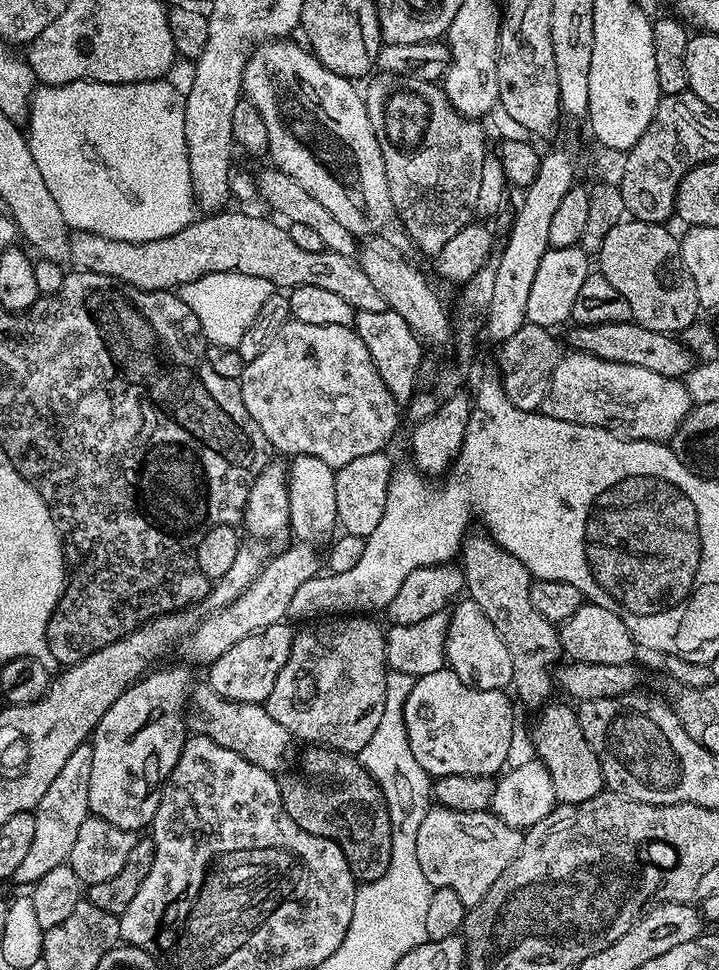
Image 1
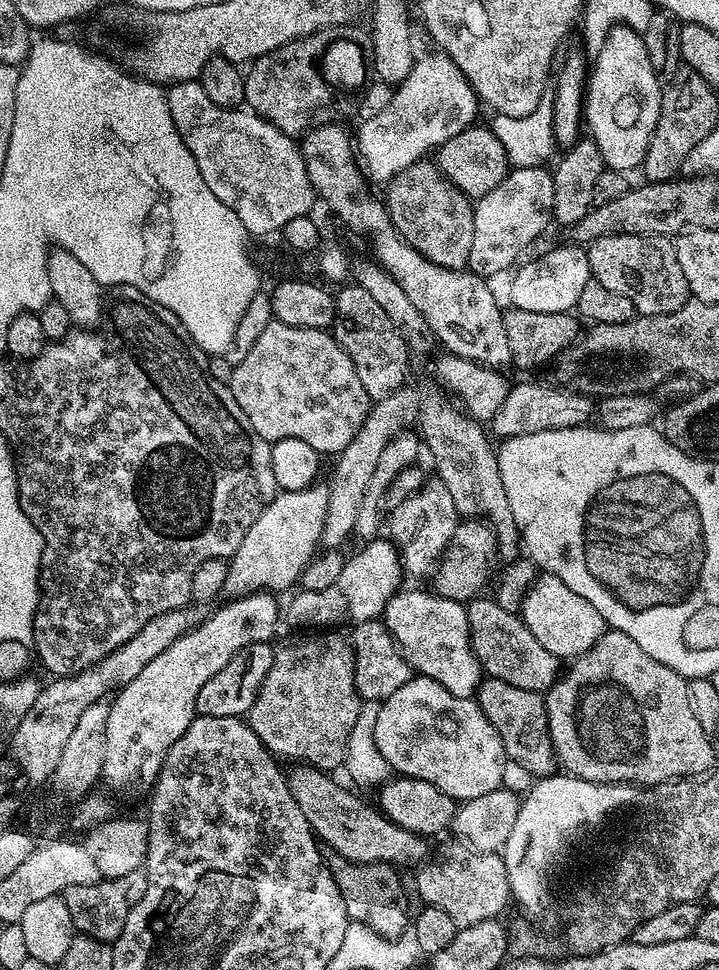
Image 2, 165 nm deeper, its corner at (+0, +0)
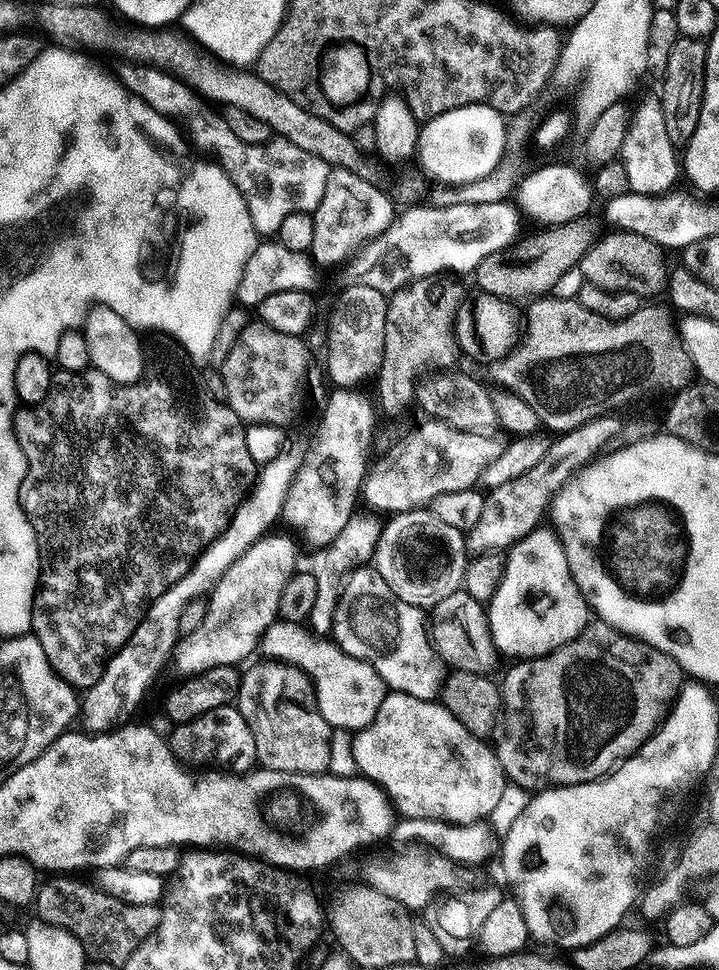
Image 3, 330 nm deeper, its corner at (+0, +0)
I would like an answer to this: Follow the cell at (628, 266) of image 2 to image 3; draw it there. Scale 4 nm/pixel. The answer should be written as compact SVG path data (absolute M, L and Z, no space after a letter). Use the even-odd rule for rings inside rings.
M608 230L603 233L586 250L578 267L582 270L585 281L607 292L633 292L641 298L656 296L665 291L670 275L670 263L665 249L650 238L642 238L642 234ZM612 231L612 232L608 232ZM608 232L608 233L607 233Z

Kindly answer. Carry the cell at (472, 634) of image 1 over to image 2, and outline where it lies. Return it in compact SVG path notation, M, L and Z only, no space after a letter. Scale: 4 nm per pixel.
M397 592L384 607L384 625L396 639L406 662L419 675L438 682L455 696L475 697L476 689L480 687L482 669L472 649L468 609L459 600L442 598L428 592Z

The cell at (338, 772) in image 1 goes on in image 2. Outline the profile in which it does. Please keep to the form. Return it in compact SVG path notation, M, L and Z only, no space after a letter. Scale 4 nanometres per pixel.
M327 846L321 847L320 853L330 874L334 874L334 882L338 882L338 890L342 894L342 902L346 904L346 914L351 923L364 924L374 934L384 936L387 940L394 940L409 931L408 896L400 881L401 873L393 865L359 864L342 858L338 850Z

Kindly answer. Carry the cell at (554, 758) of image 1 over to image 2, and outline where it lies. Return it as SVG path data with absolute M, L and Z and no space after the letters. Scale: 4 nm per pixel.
M484 678L476 689L474 699L480 705L482 714L486 714L486 718L490 720L490 726L498 730L498 738L502 738L507 759L518 762L525 770L530 770L533 778L551 776L557 771L558 761L548 733L546 706L541 693L518 690L518 686L510 686L510 682Z

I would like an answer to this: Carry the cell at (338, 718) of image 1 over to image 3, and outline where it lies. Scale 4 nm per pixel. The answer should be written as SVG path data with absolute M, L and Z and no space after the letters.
M264 658L261 661L261 664L256 664L253 668L243 669L240 693L234 701L242 718L246 718L252 726L259 767L279 772L327 773L334 729L322 716L320 707L316 704L316 685L303 669L296 668L293 664L273 658Z

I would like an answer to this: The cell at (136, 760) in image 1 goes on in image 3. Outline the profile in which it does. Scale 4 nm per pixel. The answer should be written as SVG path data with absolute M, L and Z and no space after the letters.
M291 535L262 537L246 550L222 574L207 597L208 609L202 626L185 635L174 649L174 664L181 677L196 676L218 666L239 665L253 651L259 649L269 626L276 623L280 615L280 599L286 582L290 582L296 571L297 541Z

